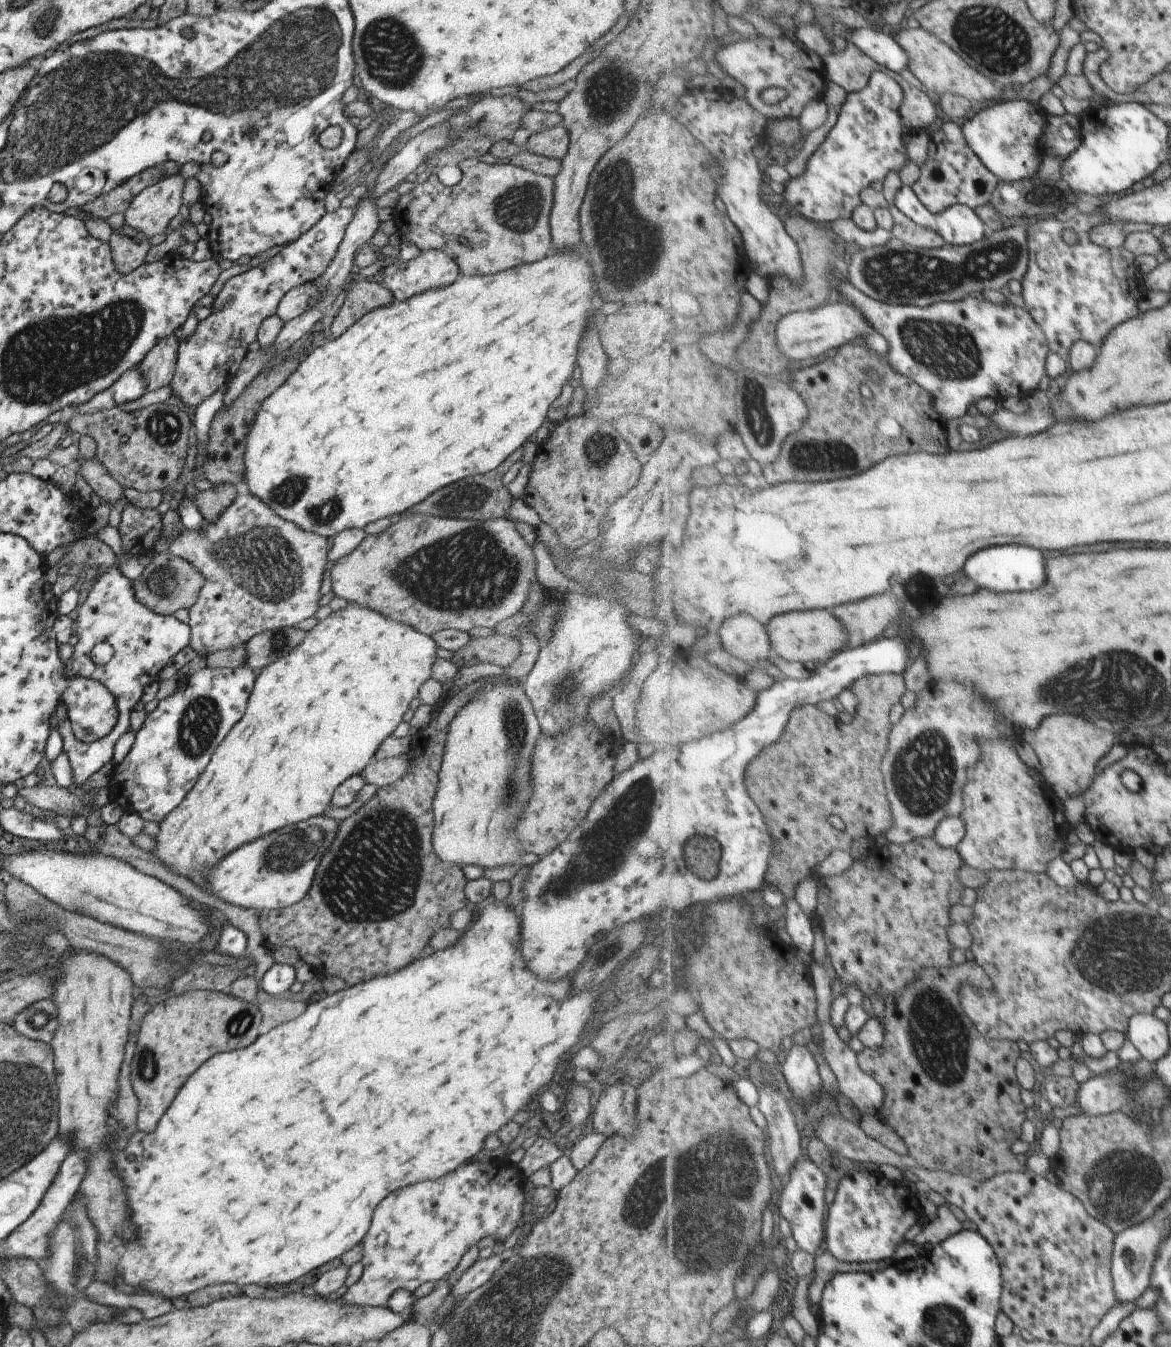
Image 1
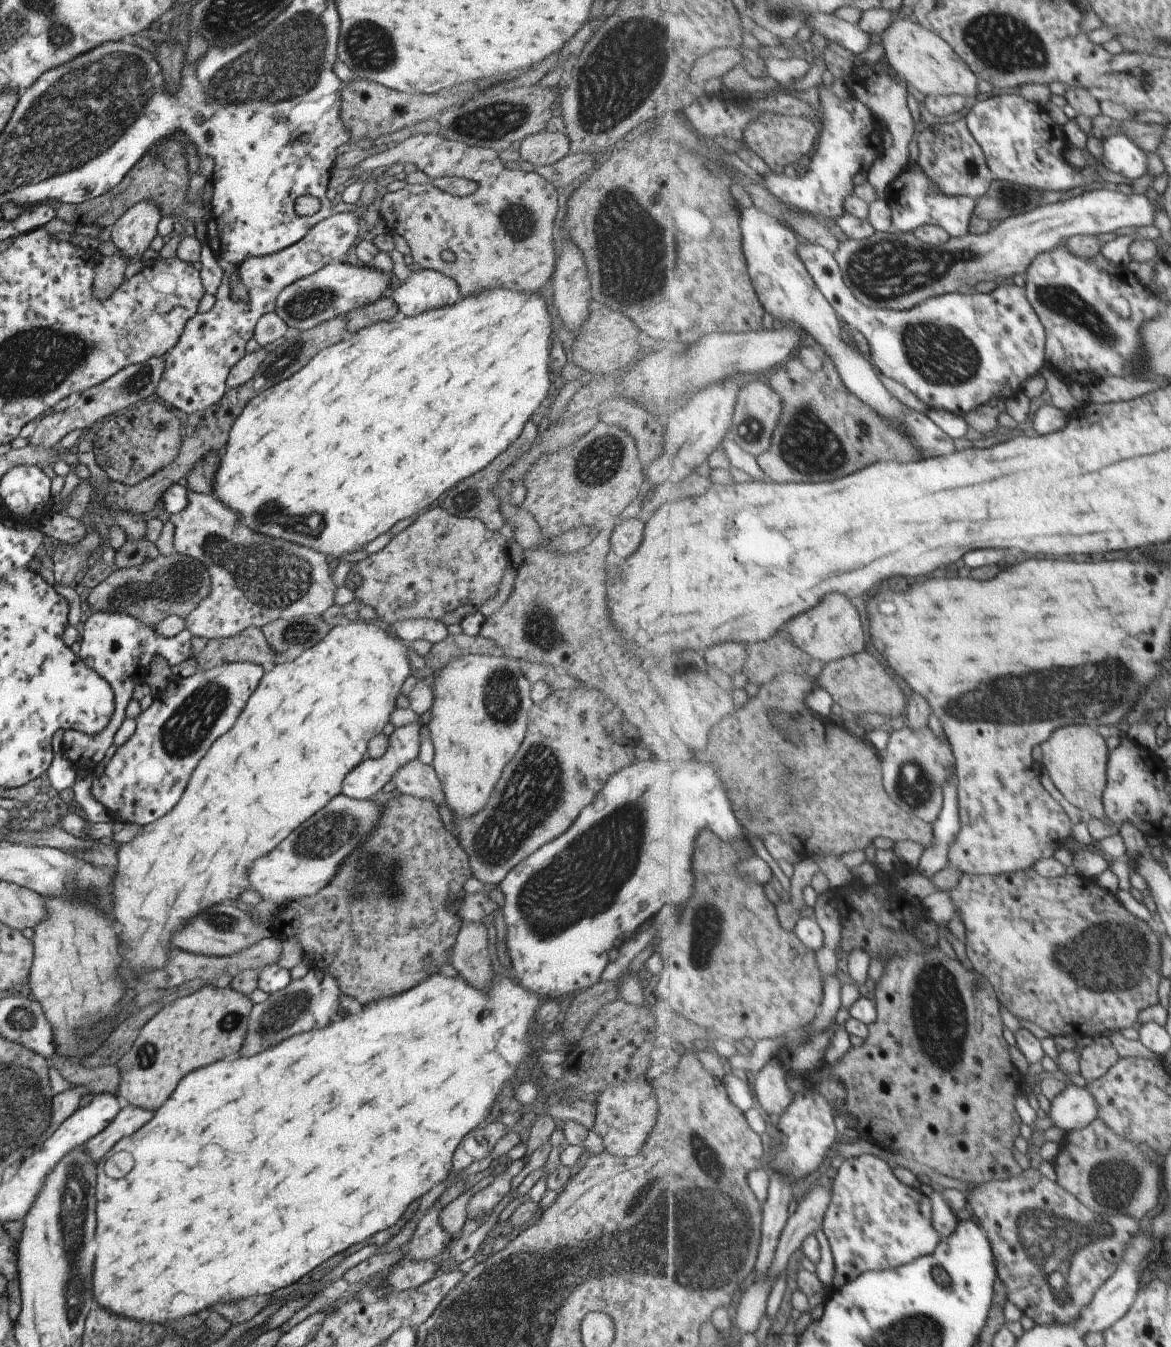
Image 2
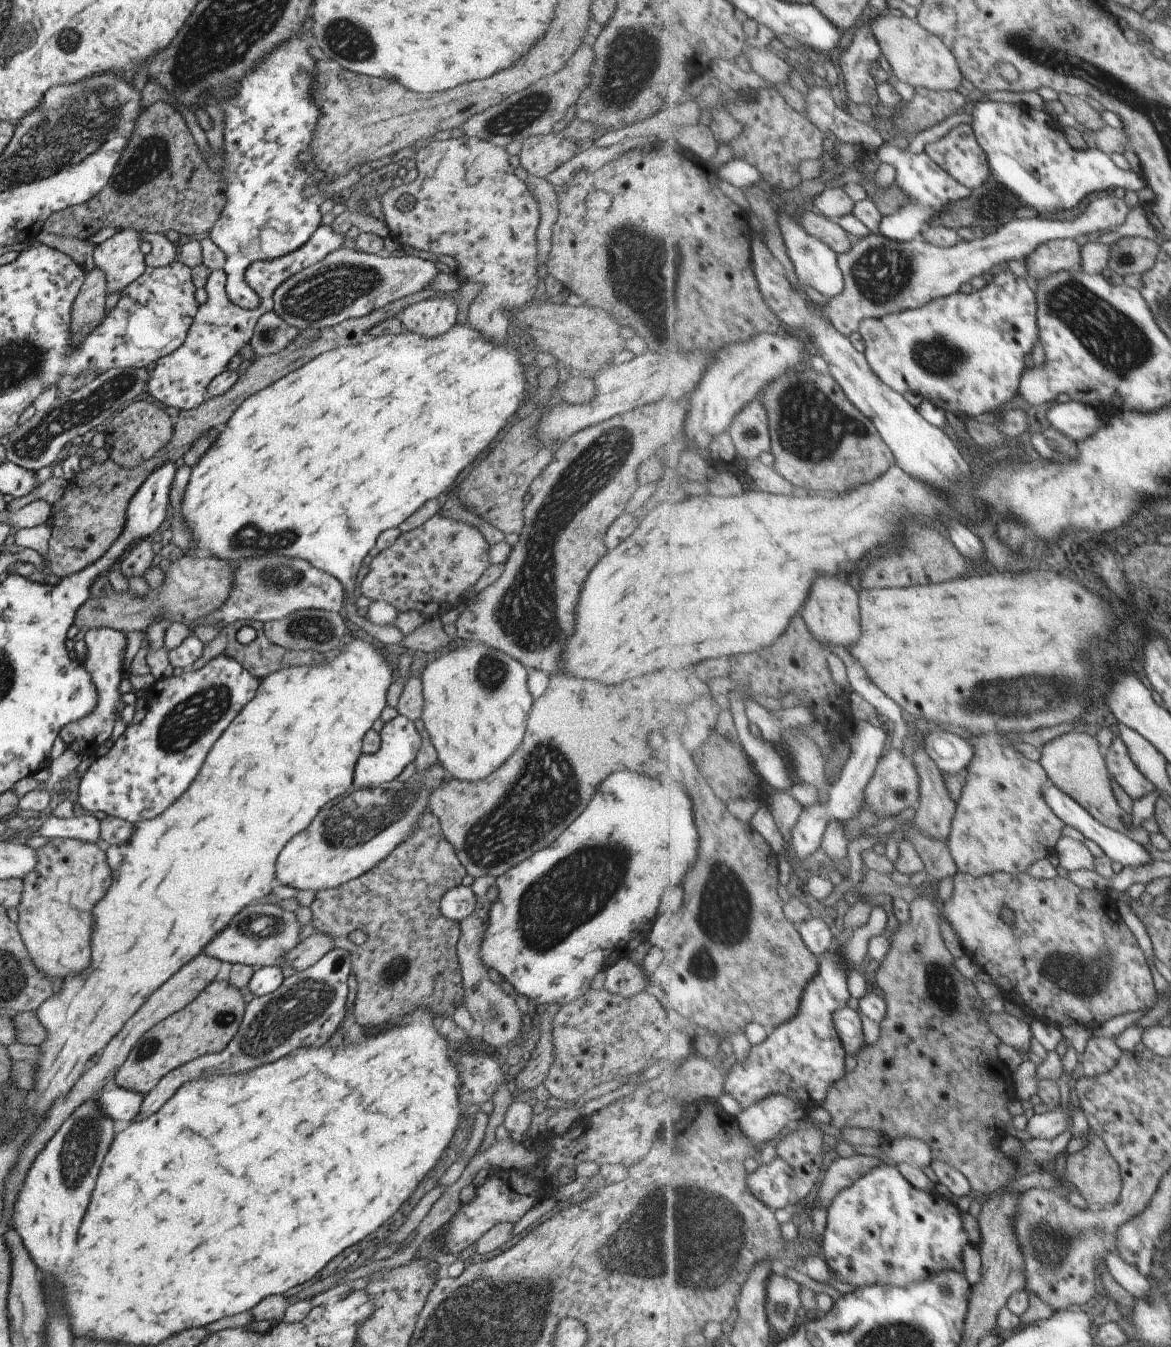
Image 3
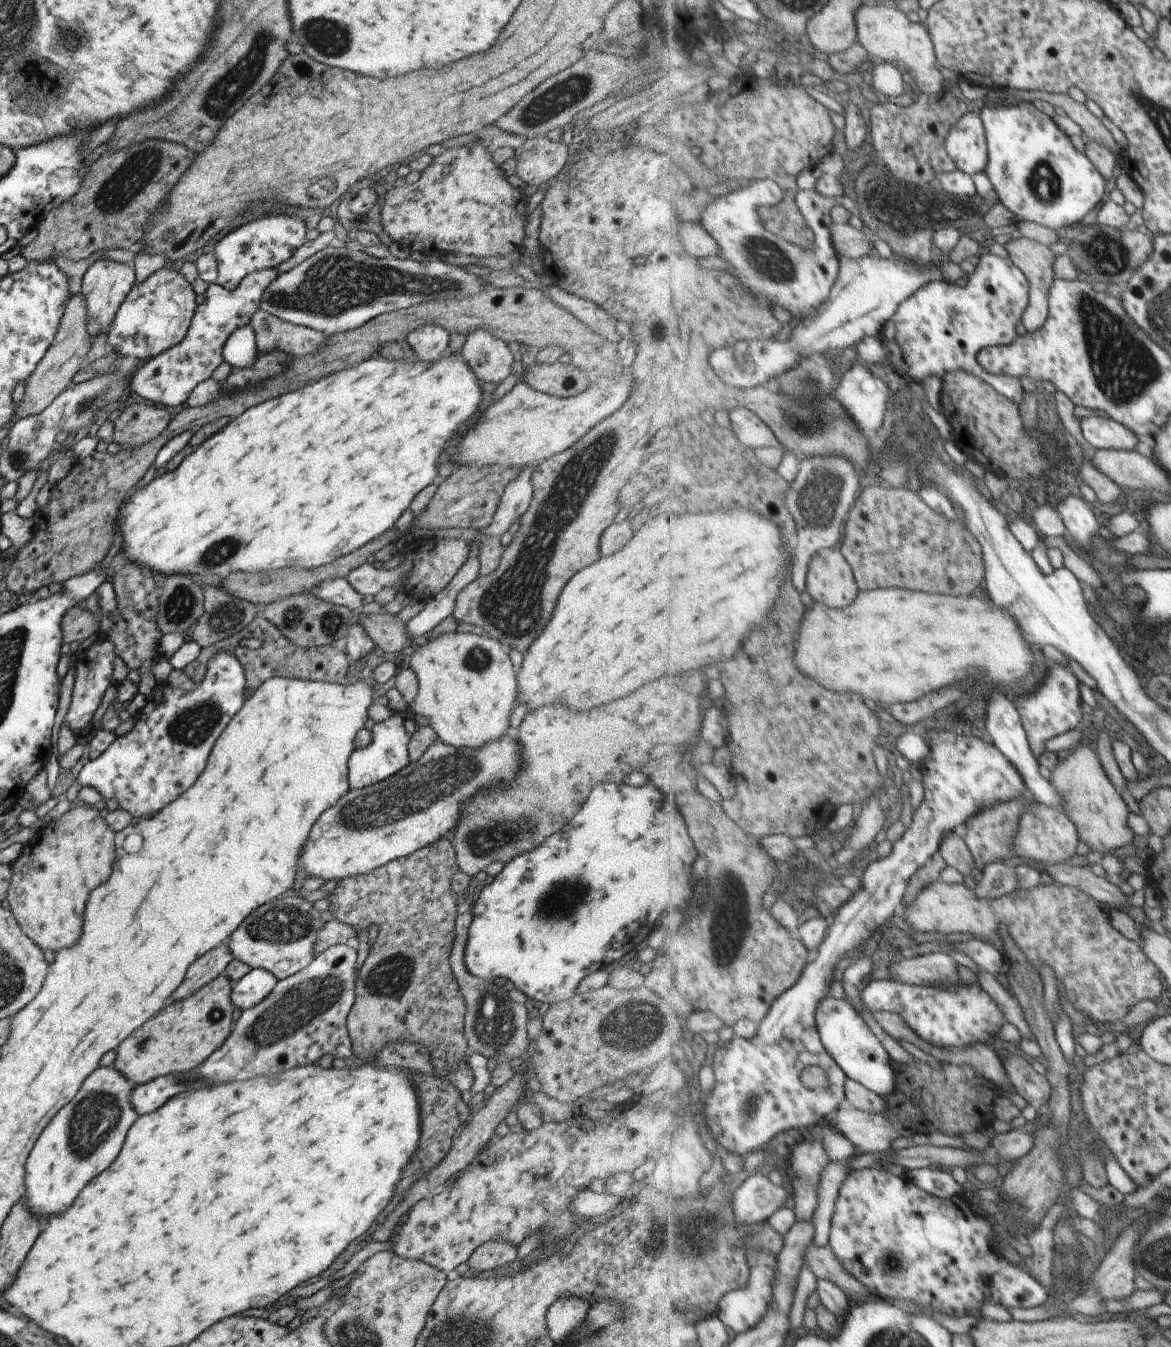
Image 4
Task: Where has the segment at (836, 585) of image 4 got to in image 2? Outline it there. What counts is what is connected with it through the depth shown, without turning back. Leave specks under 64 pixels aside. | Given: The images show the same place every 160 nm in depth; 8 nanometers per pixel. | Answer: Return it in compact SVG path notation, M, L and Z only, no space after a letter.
M836 592L829 594L817 607L793 619L788 631L798 647L828 664L864 652L866 648L864 623L858 608L852 604L852 599L846 594Z

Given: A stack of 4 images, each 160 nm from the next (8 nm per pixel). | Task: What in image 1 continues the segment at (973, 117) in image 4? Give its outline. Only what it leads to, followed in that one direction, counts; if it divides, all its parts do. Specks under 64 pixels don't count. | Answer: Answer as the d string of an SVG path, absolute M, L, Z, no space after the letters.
M953 121L945 122L941 129L935 129L930 135L928 156L921 169L921 177L913 187L918 196L935 213L942 212L958 203L974 208L990 204L992 194L996 192L1002 181L983 163L980 155L969 145L964 126Z

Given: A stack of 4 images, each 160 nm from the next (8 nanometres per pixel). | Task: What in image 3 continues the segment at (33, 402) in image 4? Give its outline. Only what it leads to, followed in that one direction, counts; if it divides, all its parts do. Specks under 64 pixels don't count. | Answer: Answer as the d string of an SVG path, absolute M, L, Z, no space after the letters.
M96 268L84 279L78 296L71 304L69 342L79 347L104 320L107 296L105 274Z

